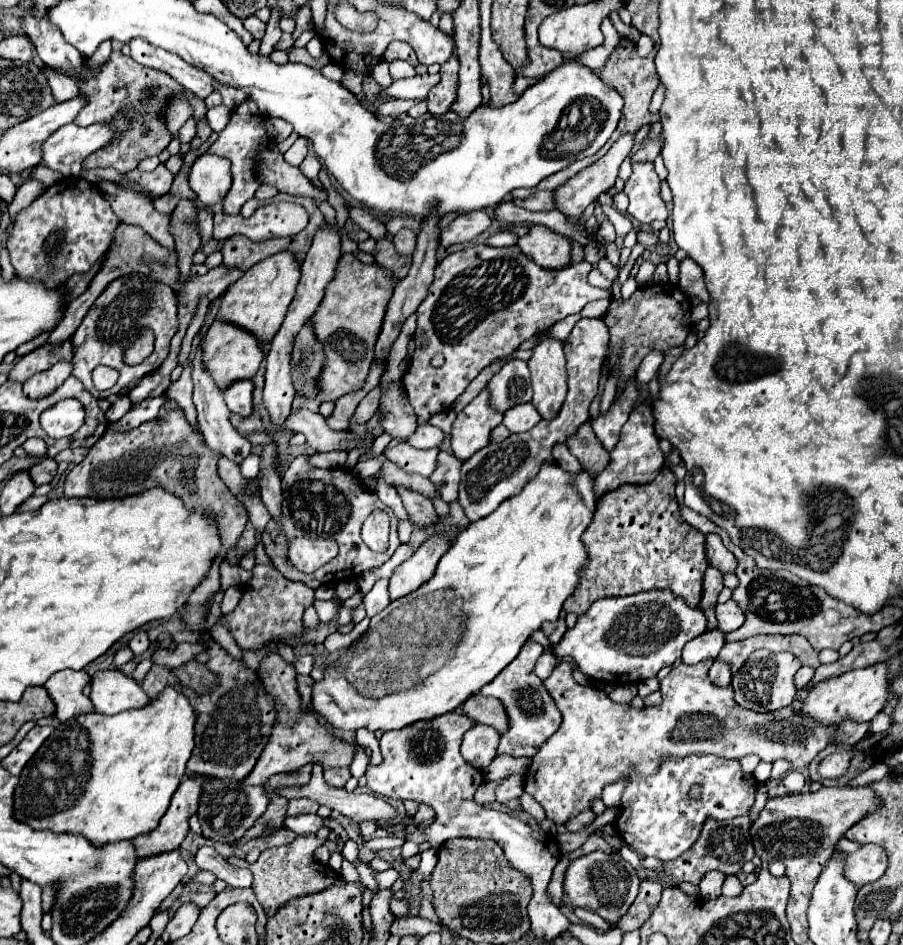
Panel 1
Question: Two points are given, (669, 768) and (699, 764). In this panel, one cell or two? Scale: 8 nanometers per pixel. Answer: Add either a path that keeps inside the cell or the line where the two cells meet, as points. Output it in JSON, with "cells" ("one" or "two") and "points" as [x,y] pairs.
{"cells":"one","points":[[684,764]]}

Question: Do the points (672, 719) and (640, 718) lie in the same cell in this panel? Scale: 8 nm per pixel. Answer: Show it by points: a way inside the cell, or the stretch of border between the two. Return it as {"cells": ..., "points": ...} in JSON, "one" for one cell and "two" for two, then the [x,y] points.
{"cells":"one","points":[[656,720]]}

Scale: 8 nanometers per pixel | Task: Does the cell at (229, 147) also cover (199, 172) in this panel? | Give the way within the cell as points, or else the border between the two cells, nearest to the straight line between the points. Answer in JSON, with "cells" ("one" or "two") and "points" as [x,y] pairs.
{"cells":"two","points":[[208,152],[211,154],[219,155],[220,157],[225,157],[226,159],[229,159],[229,162],[231,162],[232,184],[222,202]]}

